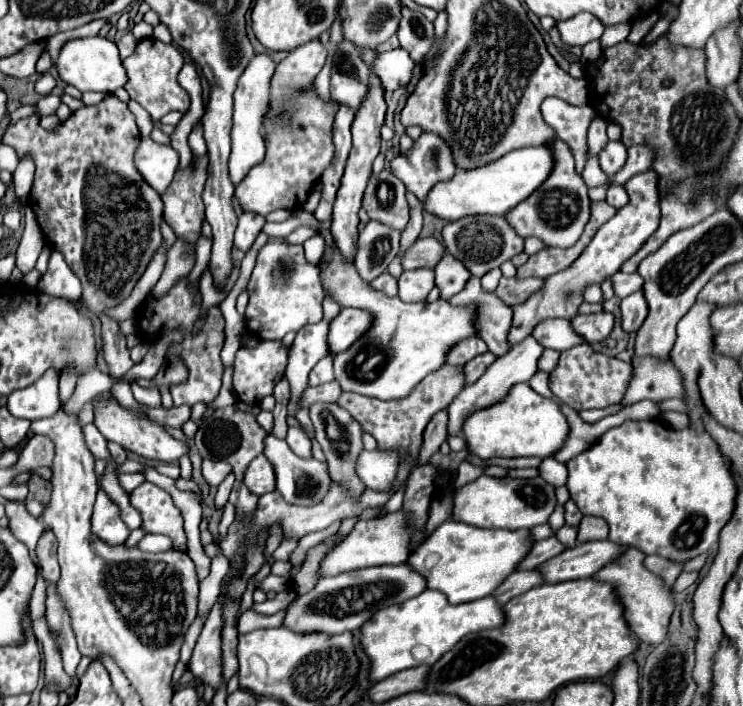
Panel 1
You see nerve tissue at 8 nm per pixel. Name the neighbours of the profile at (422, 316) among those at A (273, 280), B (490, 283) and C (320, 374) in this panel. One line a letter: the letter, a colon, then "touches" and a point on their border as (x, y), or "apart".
A: touches (320, 279)
B: apart
C: touches (332, 367)

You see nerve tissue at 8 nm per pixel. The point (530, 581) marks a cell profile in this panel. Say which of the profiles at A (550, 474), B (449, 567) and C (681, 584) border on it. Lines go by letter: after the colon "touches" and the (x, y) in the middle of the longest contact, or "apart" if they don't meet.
A: apart
B: touches (502, 581)
C: apart

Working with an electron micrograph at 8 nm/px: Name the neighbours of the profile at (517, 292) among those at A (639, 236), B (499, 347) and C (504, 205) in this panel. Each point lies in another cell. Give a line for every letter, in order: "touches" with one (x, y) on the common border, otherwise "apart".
A: touches (530, 295)
B: touches (502, 299)
C: apart

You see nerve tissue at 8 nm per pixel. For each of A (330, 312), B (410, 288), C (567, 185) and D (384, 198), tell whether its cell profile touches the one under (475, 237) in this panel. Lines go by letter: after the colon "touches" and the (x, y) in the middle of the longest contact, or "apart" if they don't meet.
A: apart
B: apart
C: touches (512, 227)
D: apart

